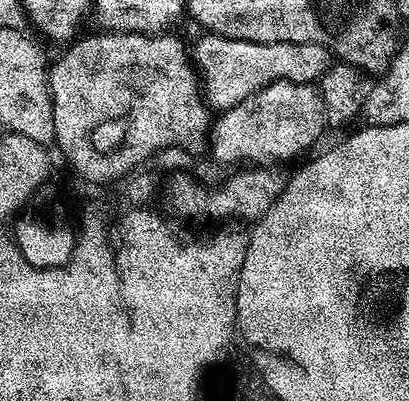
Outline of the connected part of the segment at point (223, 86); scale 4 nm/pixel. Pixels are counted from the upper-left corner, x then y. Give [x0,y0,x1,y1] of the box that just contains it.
[194,33,330,111]

